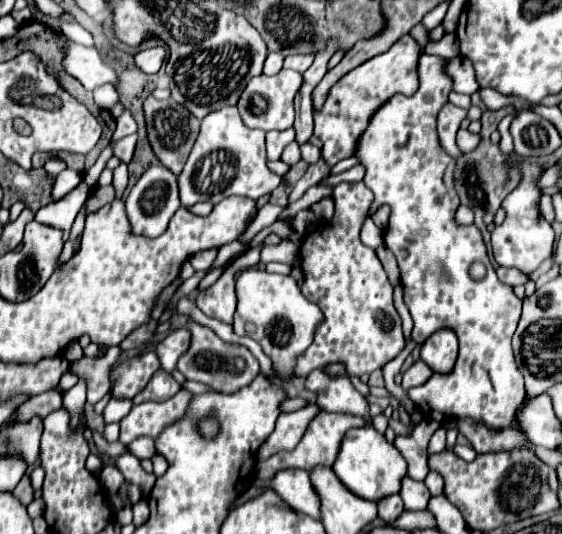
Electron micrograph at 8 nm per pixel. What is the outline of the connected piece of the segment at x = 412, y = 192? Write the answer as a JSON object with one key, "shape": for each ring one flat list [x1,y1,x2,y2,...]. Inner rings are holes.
{"shape":[[422,53,418,61,418,79,420,79,418,91,410,97,394,95,374,113,366,131,358,139,356,155,366,167,364,183,374,193,374,201,370,205,368,215,374,215,374,211,382,205,388,205,392,209,384,241,386,247,392,249,392,253,396,255,400,267,404,301,414,321,412,339,422,344,440,327,452,329,460,341,460,355,454,371,448,375,434,373,424,385,408,391,410,399,420,407,424,417,436,419,438,423,442,423,444,419,466,417,475,423,484,423,491,429,501,430,513,421,516,401,524,401,526,397,524,379,516,367,510,345,520,319,522,301,514,295,510,285,498,281,496,271,486,255,482,233,474,225,462,227,454,223,454,213,460,205,452,181,454,159,440,147,436,135,436,115,448,101,448,93,452,91,452,79,444,73,444,63,446,61,442,57],[470,271,480,271,482,277,474,279]]}

